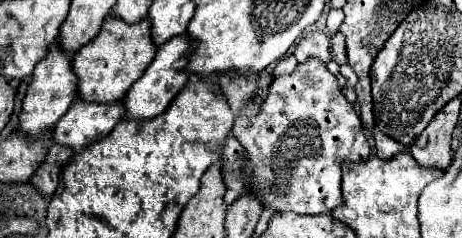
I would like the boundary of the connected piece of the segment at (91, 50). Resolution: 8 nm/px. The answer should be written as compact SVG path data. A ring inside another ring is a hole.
M109 16L101 32L87 42L73 56L73 70L79 78L79 98L85 102L101 102L111 104L127 94L131 84L143 76L147 66L153 62L157 52L157 44L151 36L151 20L143 18L143 22L127 24L117 16Z

